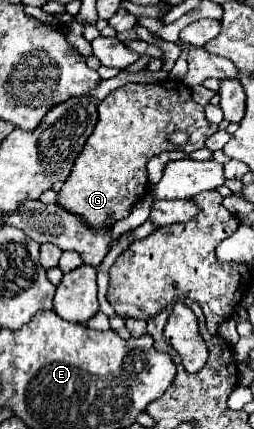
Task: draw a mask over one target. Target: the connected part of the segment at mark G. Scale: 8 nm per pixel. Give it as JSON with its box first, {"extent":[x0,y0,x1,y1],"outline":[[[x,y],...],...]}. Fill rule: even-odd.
{"extent":[55,79,217,229],"outline":[[[171,79],[165,83],[123,85],[111,91],[97,109],[99,121],[95,131],[89,135],[55,201],[65,211],[83,217],[85,223],[95,229],[129,217],[135,203],[149,193],[145,165],[153,155],[163,151],[183,151],[189,155],[203,149],[205,139],[217,131],[217,125],[205,119],[203,105],[193,101],[191,89]],[[179,129],[191,135],[183,147],[175,147],[167,141],[167,135]]]}

